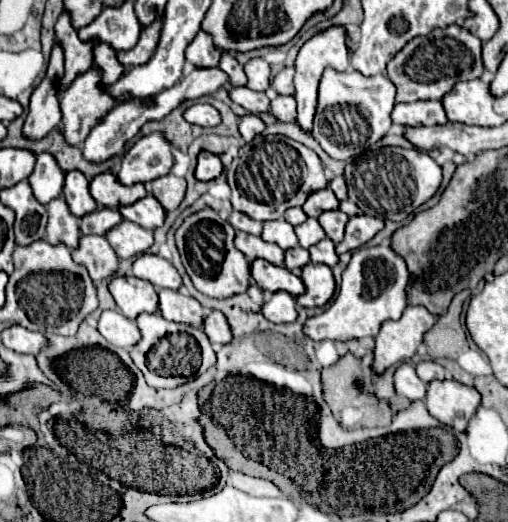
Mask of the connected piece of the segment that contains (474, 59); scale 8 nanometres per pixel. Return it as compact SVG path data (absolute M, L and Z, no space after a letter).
M448 25L444 29L434 29L434 35L414 37L406 43L402 51L392 57L386 67L388 77L396 85L396 101L410 103L420 99L442 99L452 91L458 81L480 79L484 73L482 65L482 41L474 37L462 25Z

